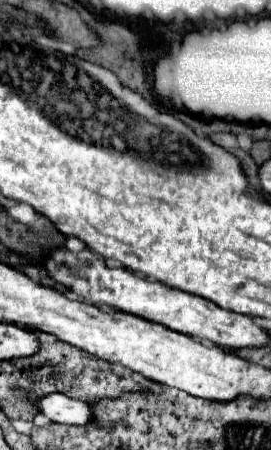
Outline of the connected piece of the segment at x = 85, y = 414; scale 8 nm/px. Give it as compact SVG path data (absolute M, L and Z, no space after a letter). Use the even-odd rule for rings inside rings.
M52 393L52 395L38 397L32 401L32 405L42 415L46 415L50 421L56 421L56 423L82 425L82 423L90 423L92 419L92 413L84 401L72 399L64 393Z

